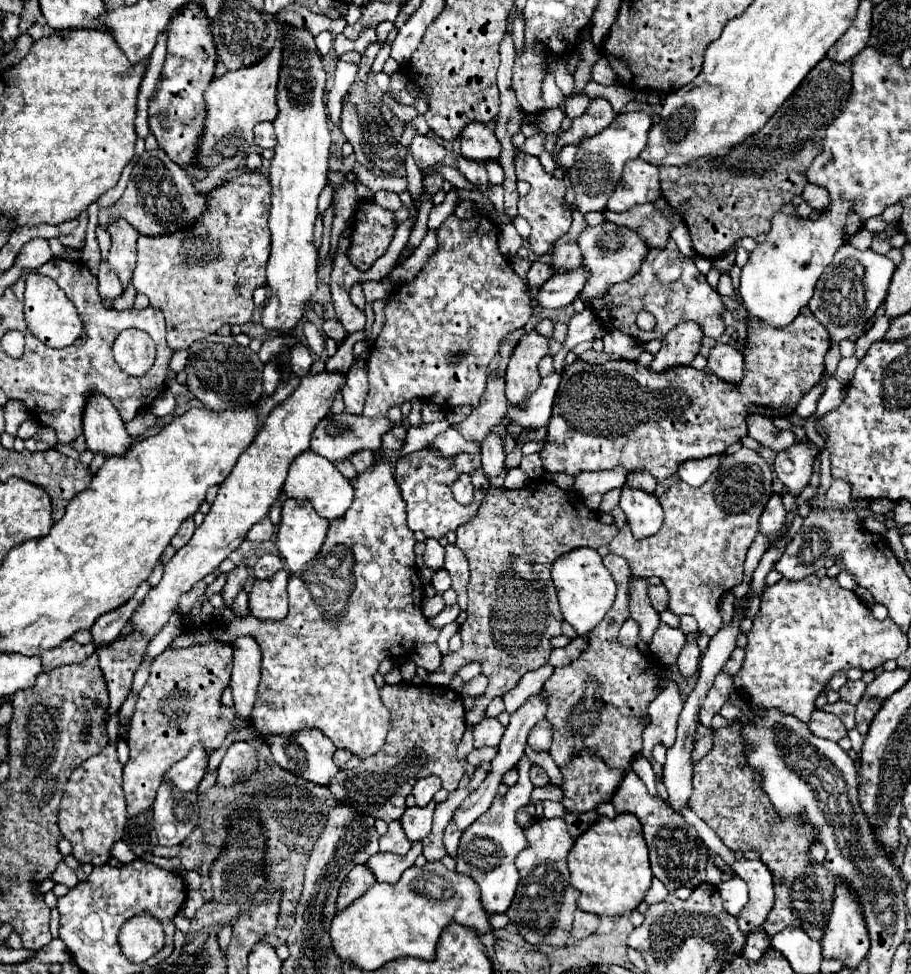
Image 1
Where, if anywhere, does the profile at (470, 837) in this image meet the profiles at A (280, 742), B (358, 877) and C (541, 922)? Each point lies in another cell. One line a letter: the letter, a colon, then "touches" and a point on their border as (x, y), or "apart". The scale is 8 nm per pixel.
A: apart
B: apart
C: touches (517, 869)

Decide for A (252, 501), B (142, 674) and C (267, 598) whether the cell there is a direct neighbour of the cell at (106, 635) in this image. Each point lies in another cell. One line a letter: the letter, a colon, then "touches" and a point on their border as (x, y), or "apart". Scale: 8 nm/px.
A: touches (139, 603)
B: apart
C: apart

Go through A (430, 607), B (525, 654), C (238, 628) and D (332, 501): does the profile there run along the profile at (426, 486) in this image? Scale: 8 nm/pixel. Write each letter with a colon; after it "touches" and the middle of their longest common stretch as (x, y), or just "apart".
A: apart
B: touches (476, 511)
C: touches (403, 500)
D: apart

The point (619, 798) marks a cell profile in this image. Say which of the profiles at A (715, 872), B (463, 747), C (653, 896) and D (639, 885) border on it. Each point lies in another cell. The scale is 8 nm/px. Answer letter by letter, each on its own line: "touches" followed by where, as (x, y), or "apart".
A: touches (705, 870)
B: apart
C: touches (663, 883)
D: touches (643, 836)

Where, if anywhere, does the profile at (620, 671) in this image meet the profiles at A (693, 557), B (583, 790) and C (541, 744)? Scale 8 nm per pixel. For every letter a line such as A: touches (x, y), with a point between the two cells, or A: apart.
A: touches (625, 560)
B: touches (598, 757)
C: touches (551, 732)

